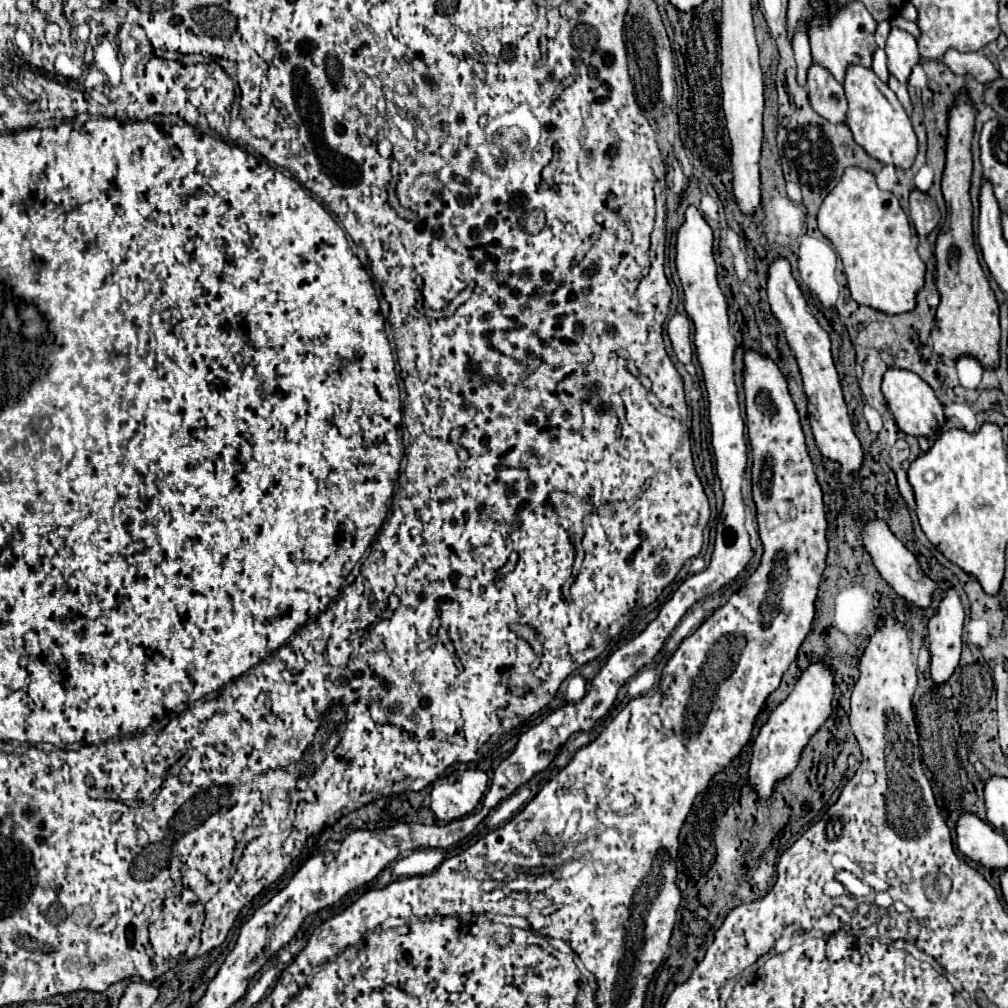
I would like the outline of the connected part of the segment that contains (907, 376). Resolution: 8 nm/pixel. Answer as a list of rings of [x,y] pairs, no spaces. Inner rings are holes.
[[[889,368],[883,376],[883,384],[881,390],[885,394],[887,406],[897,422],[897,426],[911,436],[933,436],[941,430],[941,426],[945,424],[945,414],[943,414],[943,406],[937,400],[933,388],[921,380],[915,372],[911,370],[903,370],[903,368]]]

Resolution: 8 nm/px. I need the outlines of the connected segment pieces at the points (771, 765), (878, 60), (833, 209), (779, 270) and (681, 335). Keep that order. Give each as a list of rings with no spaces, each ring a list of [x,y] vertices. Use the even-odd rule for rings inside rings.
[[[823,662],[811,664],[801,674],[795,688],[787,696],[787,700],[783,700],[769,714],[767,724],[763,724],[763,728],[759,730],[753,742],[753,756],[751,756],[751,768],[749,768],[749,778],[759,798],[769,798],[773,794],[775,782],[789,776],[795,770],[801,758],[801,750],[831,714],[833,692],[835,692],[835,684],[833,684],[831,670]]]
[[[877,48],[875,54],[873,54],[873,72],[875,72],[883,82],[887,82],[887,78],[889,78],[887,56],[885,50],[881,50],[881,48]]]
[[[845,168],[839,184],[819,208],[819,230],[831,240],[843,260],[847,284],[855,302],[869,308],[903,314],[915,308],[915,294],[923,286],[925,264],[911,242],[911,226],[899,200],[877,188],[875,176],[863,168]]]
[[[785,256],[773,260],[773,264],[767,270],[767,298],[769,298],[771,312],[777,318],[779,326],[783,328],[787,344],[791,346],[797,358],[797,364],[803,376],[803,388],[807,394],[807,408],[809,408],[809,420],[811,420],[815,442],[823,456],[841,464],[843,476],[853,476],[861,468],[863,450],[861,450],[859,438],[853,432],[853,424],[841,392],[841,382],[833,366],[831,340],[829,340],[829,334],[819,326],[815,316],[809,312],[805,296],[797,286],[791,274],[791,264]]]
[[[675,314],[669,324],[667,324],[667,334],[671,338],[673,350],[677,354],[677,360],[685,366],[691,362],[693,358],[693,350],[691,350],[691,334],[689,334],[689,318],[685,314]]]

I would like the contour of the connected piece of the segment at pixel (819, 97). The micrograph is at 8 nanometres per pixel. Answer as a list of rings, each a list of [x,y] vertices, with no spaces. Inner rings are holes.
[[[811,64],[809,76],[807,76],[807,94],[813,110],[827,118],[833,124],[845,122],[847,112],[847,100],[843,86],[827,72],[827,68],[819,64]]]

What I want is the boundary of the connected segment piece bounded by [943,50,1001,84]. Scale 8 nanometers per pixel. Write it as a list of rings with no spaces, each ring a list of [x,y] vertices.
[[[949,50],[943,56],[945,66],[951,68],[951,72],[955,74],[973,74],[979,82],[989,84],[991,80],[997,80],[1001,74],[999,70],[981,54],[977,52],[969,52],[969,54],[961,54],[957,50]]]

